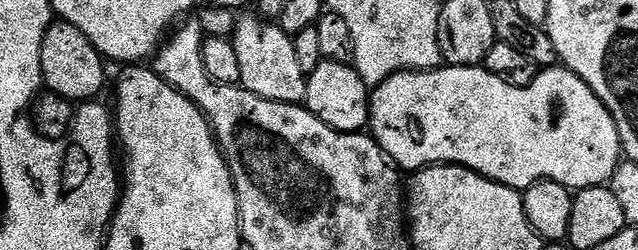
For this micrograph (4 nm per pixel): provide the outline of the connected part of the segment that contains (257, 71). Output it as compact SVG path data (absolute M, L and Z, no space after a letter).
M240 16L235 22L233 44L237 63L241 63L239 84L261 99L298 105L307 96L307 74L297 64L297 51L292 34L286 33L274 20L262 16Z

